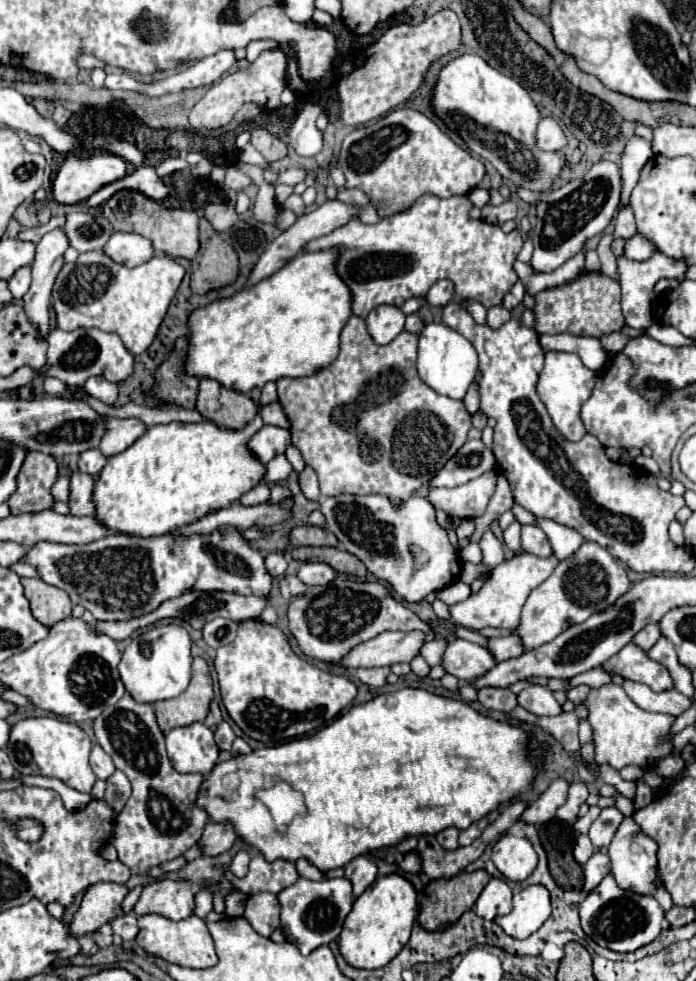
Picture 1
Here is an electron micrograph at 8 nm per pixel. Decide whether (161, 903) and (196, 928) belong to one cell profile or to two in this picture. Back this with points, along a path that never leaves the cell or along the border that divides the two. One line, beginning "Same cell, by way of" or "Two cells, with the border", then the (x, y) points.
Two cells, with the border (137, 916), (156, 914), (167, 917), (172, 921), (181, 921), (193, 914)

